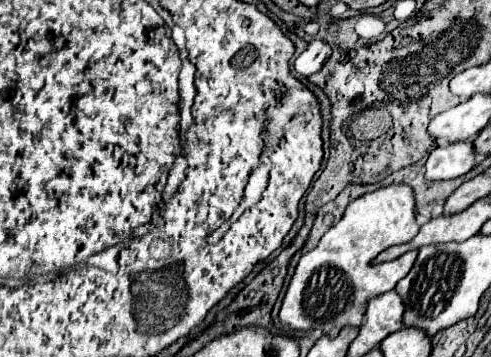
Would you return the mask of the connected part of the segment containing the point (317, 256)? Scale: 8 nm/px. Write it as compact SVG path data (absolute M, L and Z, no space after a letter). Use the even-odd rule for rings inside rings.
M389 184L359 196L347 206L343 218L321 236L319 244L299 260L279 312L281 322L293 330L321 328L327 336L335 336L343 326L361 326L367 300L393 290L411 270L417 252L411 250L383 264L373 264L373 258L389 246L409 242L417 232L419 224L415 222L415 196L411 186Z

